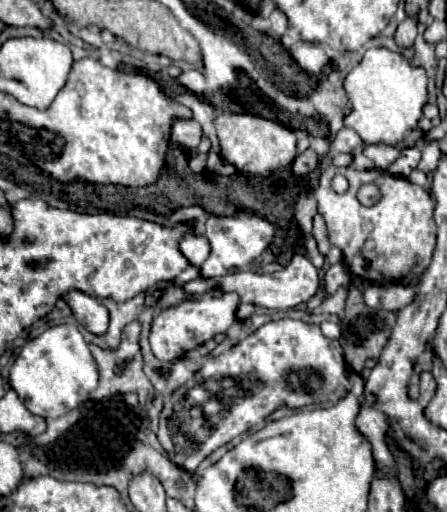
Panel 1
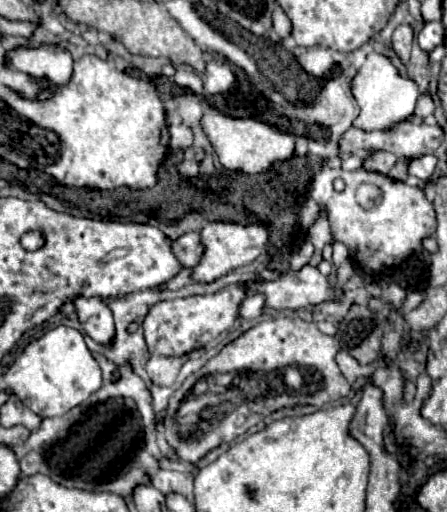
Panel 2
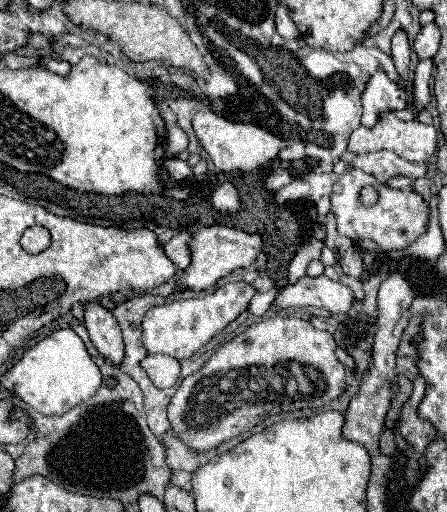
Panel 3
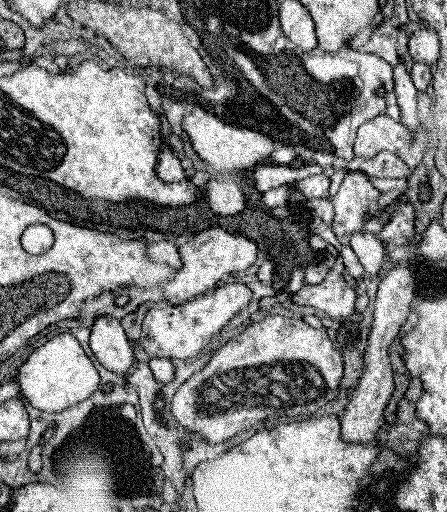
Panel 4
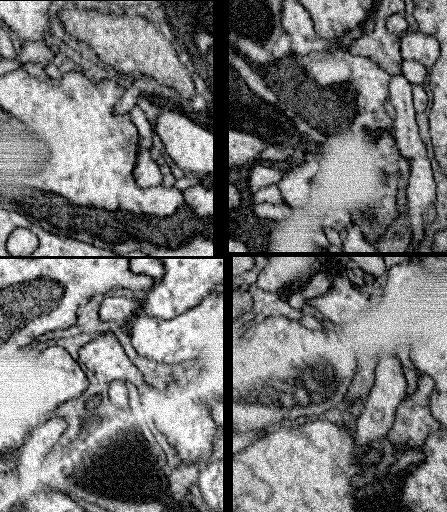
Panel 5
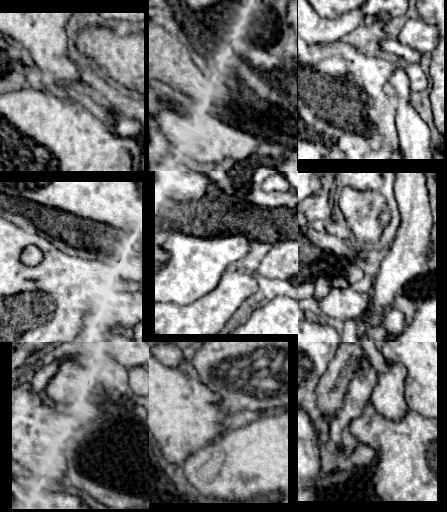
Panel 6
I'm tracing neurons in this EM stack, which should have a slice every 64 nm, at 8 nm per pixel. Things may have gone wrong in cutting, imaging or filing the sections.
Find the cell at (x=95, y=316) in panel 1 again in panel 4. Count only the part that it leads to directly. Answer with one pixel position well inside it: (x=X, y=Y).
(x=110, y=344)

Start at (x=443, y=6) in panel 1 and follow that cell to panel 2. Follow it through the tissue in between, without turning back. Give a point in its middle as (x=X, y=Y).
(x=432, y=9)

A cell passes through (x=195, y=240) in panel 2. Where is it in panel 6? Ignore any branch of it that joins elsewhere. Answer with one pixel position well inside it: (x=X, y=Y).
(x=132, y=271)

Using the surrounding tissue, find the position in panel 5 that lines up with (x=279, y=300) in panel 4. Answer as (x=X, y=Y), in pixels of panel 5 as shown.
(x=281, y=303)

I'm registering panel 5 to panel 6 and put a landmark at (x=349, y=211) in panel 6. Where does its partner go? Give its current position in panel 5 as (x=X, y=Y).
(x=356, y=213)

